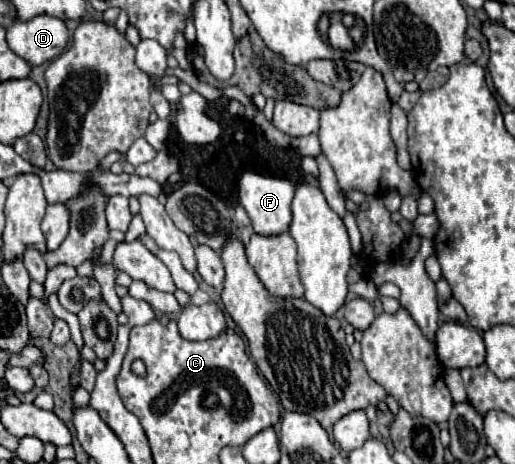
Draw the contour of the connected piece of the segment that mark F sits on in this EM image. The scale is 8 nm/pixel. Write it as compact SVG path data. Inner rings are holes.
M245 171L239 179L239 201L251 217L253 229L259 235L279 235L287 231L291 223L291 199L295 185L289 179L279 179L271 175L261 175L255 171Z

